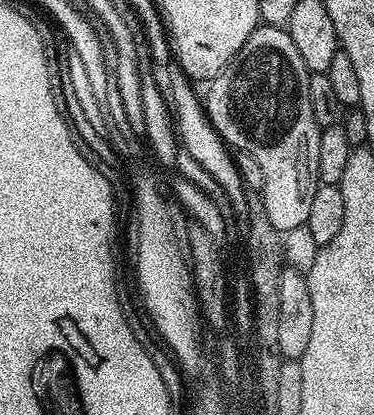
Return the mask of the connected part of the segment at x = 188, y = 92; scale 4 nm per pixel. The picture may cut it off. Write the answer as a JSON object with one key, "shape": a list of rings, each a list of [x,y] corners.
{"shape":[[[177,63],[171,64],[169,72],[171,72],[173,82],[173,99],[170,104],[173,106],[173,121],[177,126],[177,137],[181,142],[181,148],[189,151],[189,155],[193,155],[193,159],[197,159],[197,163],[201,163],[201,167],[205,167],[205,171],[209,171],[209,175],[213,175],[213,179],[217,179],[217,183],[221,183],[221,187],[229,191],[229,200],[233,203],[233,211],[237,219],[240,223],[246,222],[250,215],[250,209],[247,206],[249,194],[247,186],[243,184],[239,169],[235,165],[232,150],[215,130],[214,123],[207,116],[200,94],[199,97],[195,94],[196,86],[188,77],[187,72]]]}

